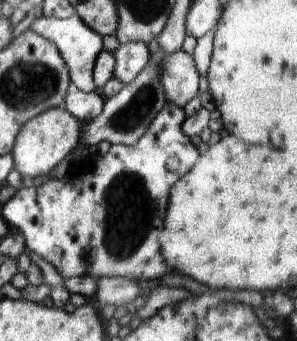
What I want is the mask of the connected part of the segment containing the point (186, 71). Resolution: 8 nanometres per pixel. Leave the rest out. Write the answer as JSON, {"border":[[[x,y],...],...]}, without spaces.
{"border":[[[183,50],[170,53],[162,63],[162,87],[166,100],[184,108],[198,95],[199,69],[194,65],[193,55]]]}

